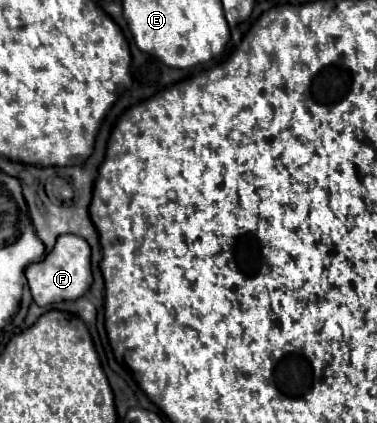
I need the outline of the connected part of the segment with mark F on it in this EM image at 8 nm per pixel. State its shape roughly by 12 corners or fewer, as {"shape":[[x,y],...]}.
{"shape":[[60,235],[26,269],[36,305],[80,299],[92,285],[90,245]]}

